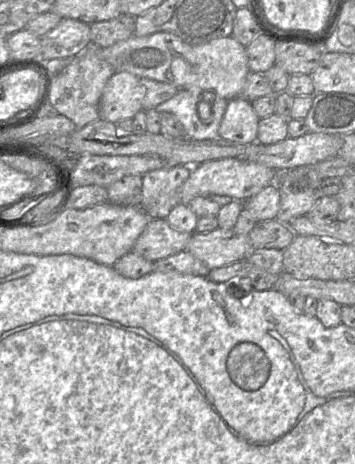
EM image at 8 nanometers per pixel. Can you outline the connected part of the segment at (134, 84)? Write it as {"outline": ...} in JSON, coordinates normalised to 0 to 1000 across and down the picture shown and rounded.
{"outline":[[[324,153],[282,211],[282,252],[315,265],[372,256],[400,237],[408,188],[394,168],[355,153]]]}

